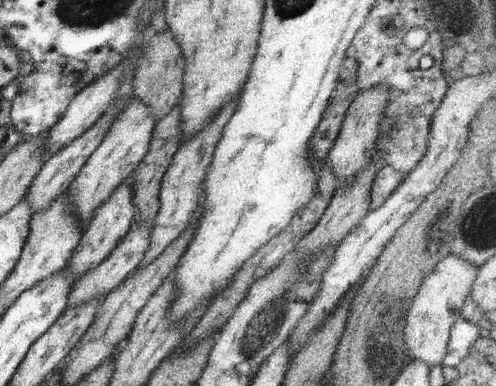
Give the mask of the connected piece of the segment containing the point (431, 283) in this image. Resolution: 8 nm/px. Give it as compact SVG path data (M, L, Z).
M449 254L435 266L431 274L425 277L406 316L404 341L406 355L410 360L426 362L430 368L442 364L448 351L452 326L457 322L466 298L470 296L477 272L478 268L473 266L473 262L467 262L461 259L461 256Z

